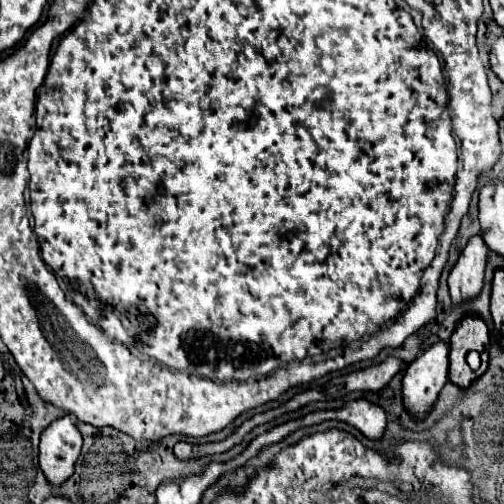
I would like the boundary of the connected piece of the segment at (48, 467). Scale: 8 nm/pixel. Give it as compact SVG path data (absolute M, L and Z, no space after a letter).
M69 415L55 419L43 433L39 443L39 467L45 477L59 485L69 479L73 465L81 453L83 437Z

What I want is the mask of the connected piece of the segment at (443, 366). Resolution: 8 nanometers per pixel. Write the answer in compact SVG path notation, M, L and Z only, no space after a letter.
M445 341L433 343L421 357L417 357L403 377L403 401L405 407L423 417L423 413L435 403L439 391L449 379L449 345Z

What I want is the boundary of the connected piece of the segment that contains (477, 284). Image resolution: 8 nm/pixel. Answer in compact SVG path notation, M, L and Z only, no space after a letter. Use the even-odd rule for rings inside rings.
M473 235L467 247L461 251L459 261L455 263L449 275L449 289L453 303L477 297L483 285L485 259L487 259L487 245L483 243L481 235Z

